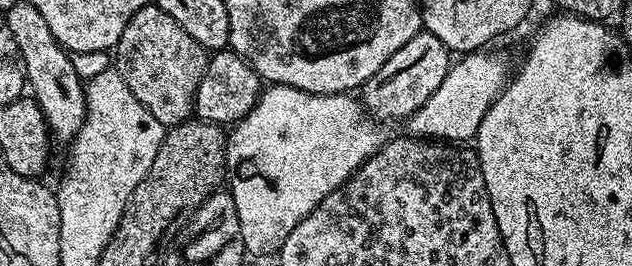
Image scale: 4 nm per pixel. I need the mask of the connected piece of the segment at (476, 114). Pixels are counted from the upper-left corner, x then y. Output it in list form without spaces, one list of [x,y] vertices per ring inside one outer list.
[[[492,51],[465,53],[453,64],[446,79],[442,79],[442,87],[438,87],[438,91],[434,91],[434,95],[430,95],[430,99],[426,99],[426,103],[422,103],[422,107],[418,107],[418,111],[414,111],[414,115],[407,118],[407,132],[411,136],[421,139],[439,139],[445,143],[468,143],[475,138],[486,111],[490,111],[490,107],[496,102],[496,98],[500,96],[510,77],[507,63],[498,54],[488,52]]]

